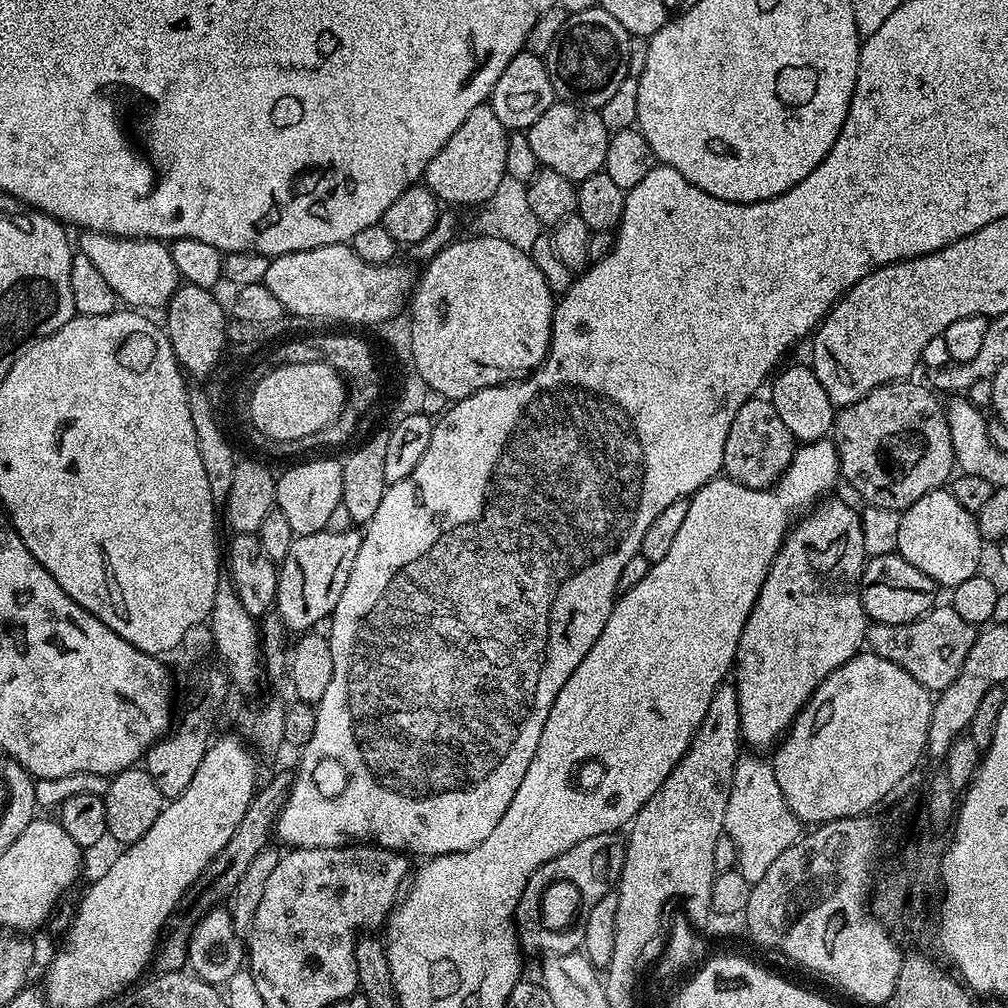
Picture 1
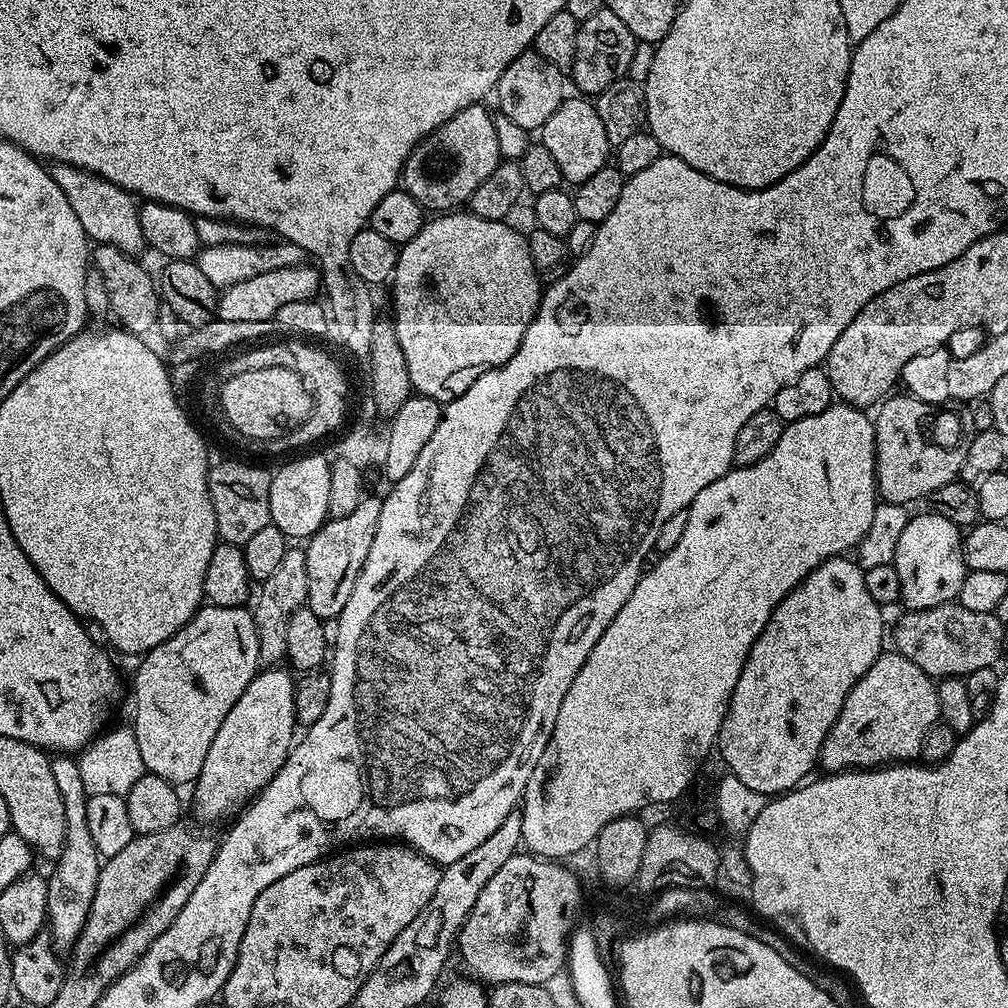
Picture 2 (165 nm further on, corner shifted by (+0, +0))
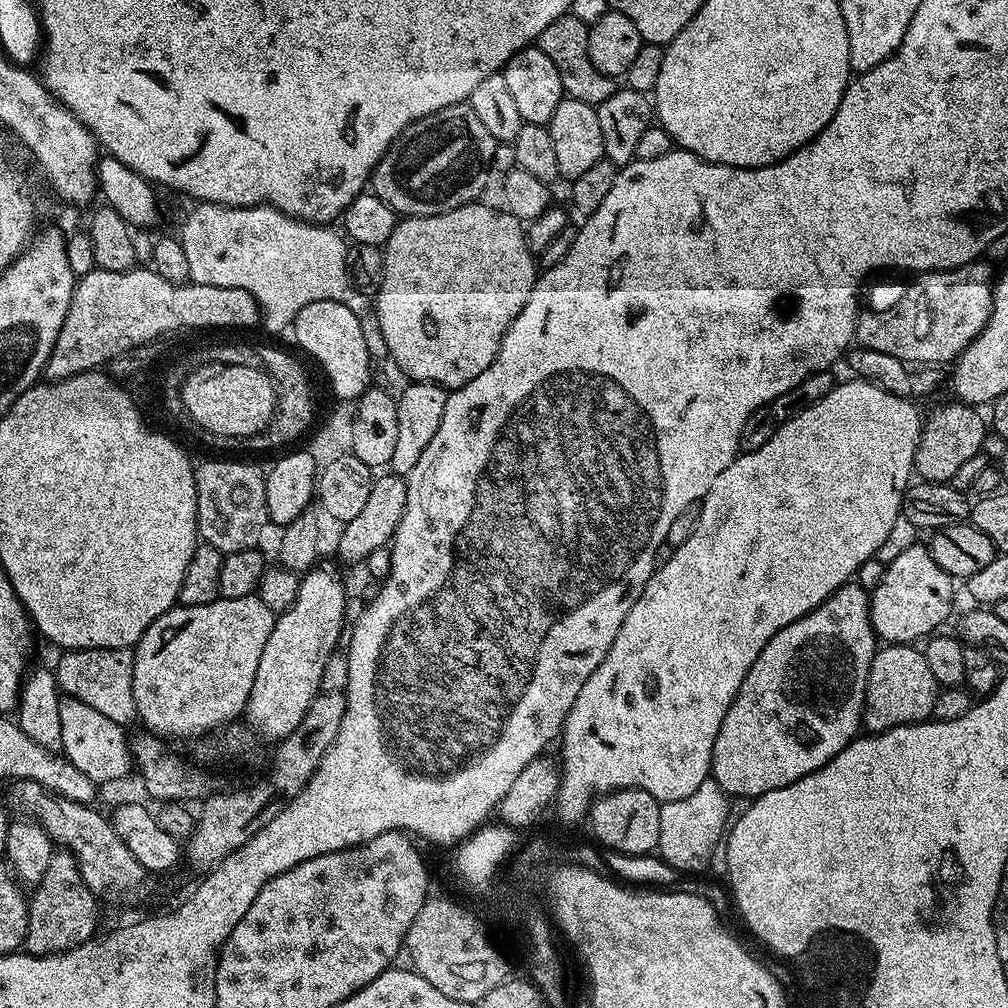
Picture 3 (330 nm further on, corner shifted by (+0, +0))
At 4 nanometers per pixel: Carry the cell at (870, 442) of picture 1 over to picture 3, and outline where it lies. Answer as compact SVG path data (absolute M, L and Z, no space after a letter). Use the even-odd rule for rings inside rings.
M951 402L945 408L940 408L931 417L927 417L924 429L920 431L920 445L916 451L915 475L924 482L948 482L954 474L958 474L962 466L970 458L981 453L983 438L986 433L986 420L979 416L975 407L959 402Z

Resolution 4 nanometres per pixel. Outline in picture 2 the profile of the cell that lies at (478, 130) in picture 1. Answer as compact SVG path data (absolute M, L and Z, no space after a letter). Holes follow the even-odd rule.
M483 103L466 106L461 112L454 114L454 118L435 128L425 140L421 140L406 158L402 173L403 191L408 192L410 198L414 198L429 213L444 214L467 205L470 194L474 194L479 184L486 182L486 178L490 178L490 174L494 174L496 167L502 163L498 137L492 121L493 113L487 112L484 107Z

